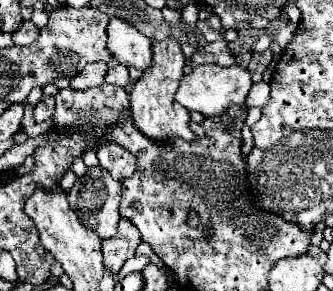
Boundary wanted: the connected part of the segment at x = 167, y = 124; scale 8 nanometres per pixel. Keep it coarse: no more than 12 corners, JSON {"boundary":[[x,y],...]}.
{"boundary":[[153,41],[153,65],[131,87],[131,117],[151,139],[193,141],[175,101],[185,55]]}

